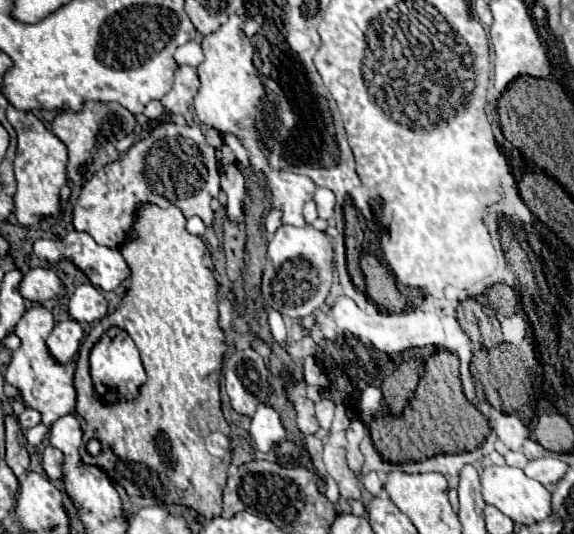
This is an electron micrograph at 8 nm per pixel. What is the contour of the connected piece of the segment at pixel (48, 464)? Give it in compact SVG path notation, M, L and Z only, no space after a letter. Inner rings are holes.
M47 446L45 452L43 452L43 470L47 472L49 478L57 480L61 478L61 460L63 460L63 454L53 448L53 446Z

